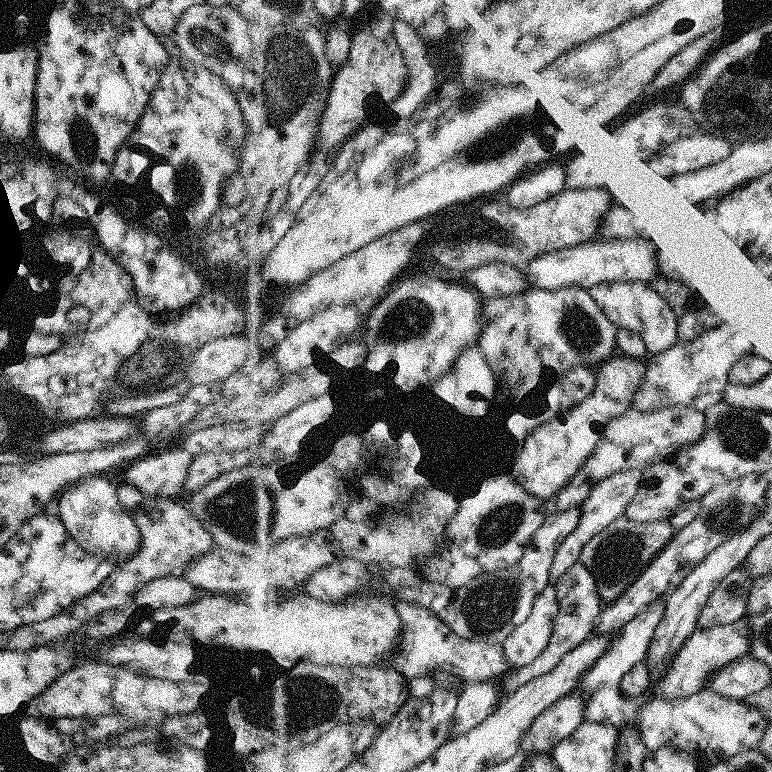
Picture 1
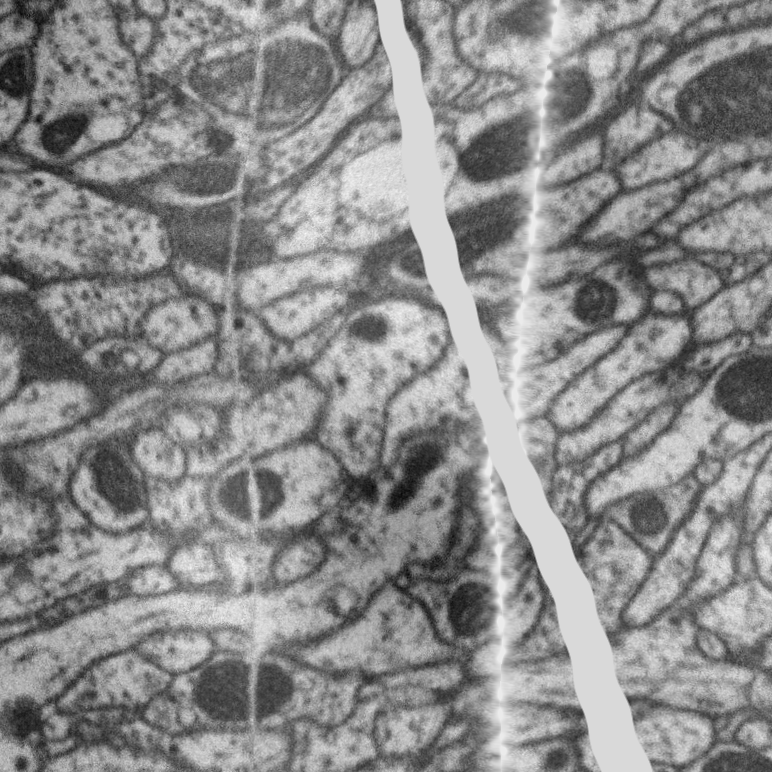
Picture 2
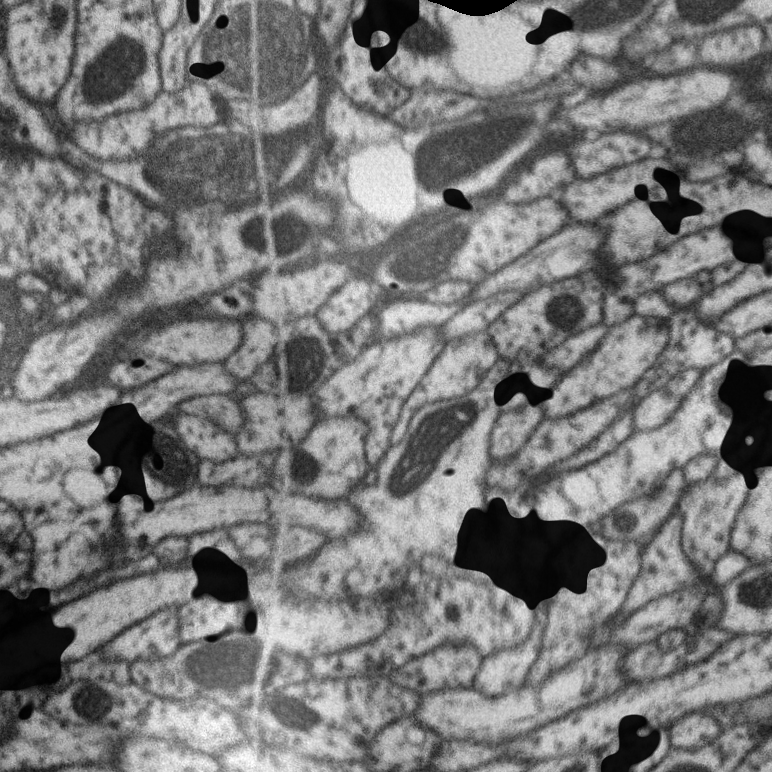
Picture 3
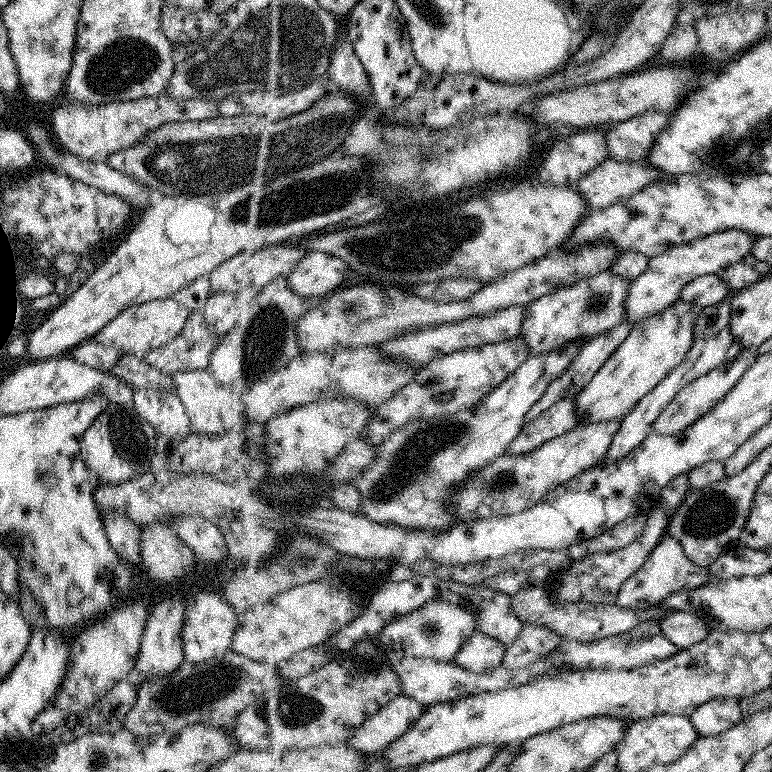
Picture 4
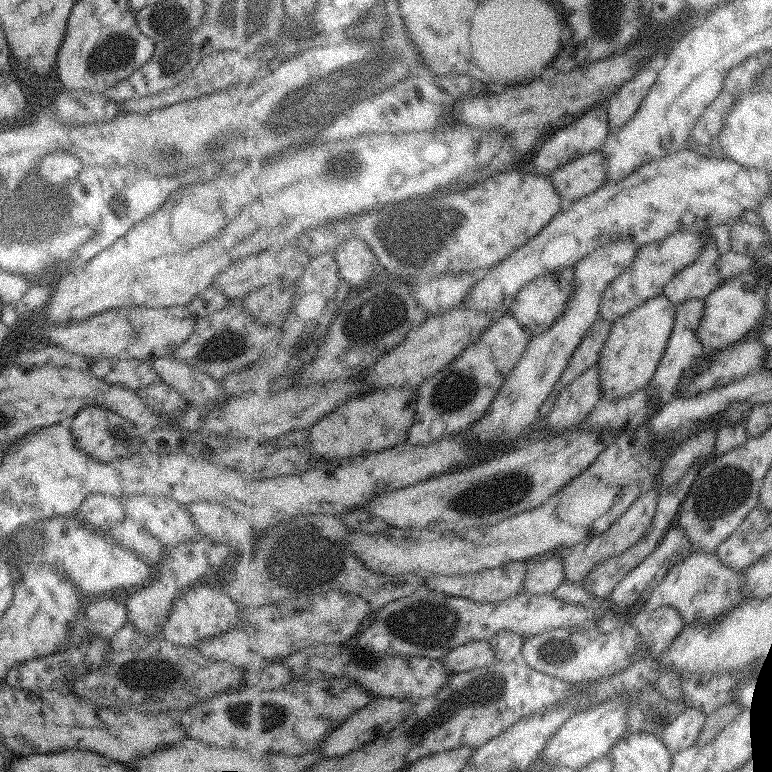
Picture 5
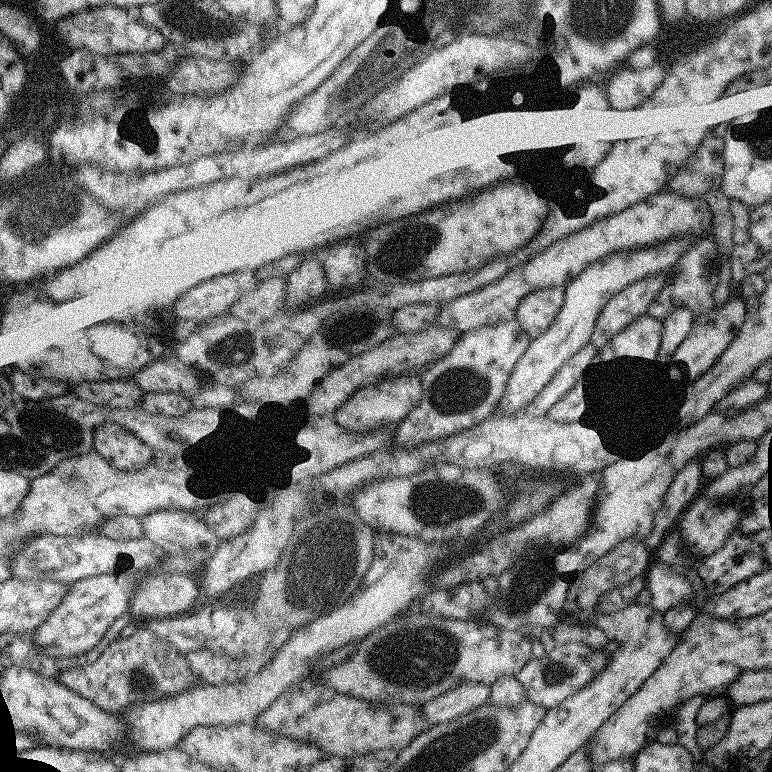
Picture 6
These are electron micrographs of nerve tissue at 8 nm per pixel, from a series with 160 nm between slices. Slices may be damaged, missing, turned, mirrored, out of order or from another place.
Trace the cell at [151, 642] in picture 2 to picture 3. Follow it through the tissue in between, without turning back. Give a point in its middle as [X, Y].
[205, 618]

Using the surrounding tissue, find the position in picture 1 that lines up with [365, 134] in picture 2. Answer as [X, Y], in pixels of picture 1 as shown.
[363, 126]

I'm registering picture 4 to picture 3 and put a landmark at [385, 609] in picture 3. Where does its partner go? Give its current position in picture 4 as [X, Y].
[378, 600]

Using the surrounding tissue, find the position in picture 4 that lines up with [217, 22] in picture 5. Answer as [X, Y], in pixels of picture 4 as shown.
[249, 51]

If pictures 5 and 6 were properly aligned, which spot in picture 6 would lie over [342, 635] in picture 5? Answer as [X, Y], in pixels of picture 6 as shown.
[335, 672]

